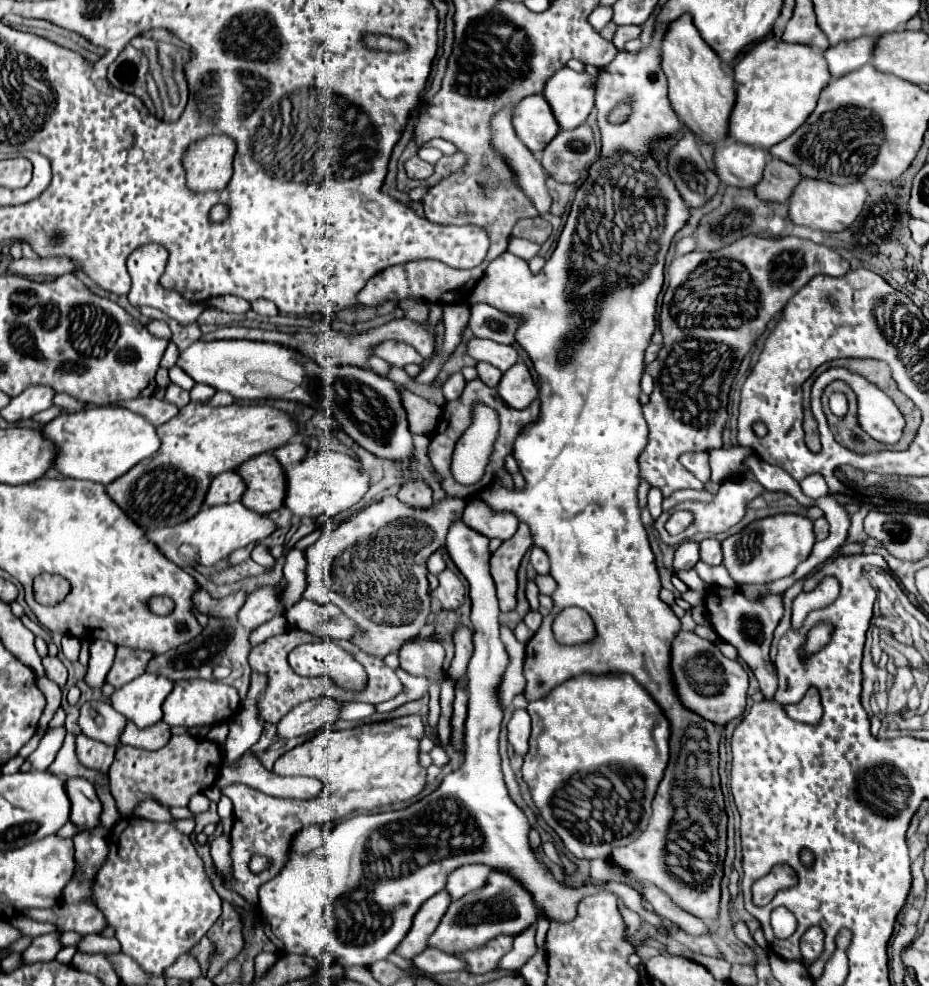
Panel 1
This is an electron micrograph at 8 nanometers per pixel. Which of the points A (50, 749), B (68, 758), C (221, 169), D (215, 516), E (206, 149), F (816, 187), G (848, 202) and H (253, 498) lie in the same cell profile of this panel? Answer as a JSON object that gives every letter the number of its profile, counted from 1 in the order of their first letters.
{"A":1,"B":2,"C":3,"D":4,"E":3,"F":5,"G":5,"H":6}

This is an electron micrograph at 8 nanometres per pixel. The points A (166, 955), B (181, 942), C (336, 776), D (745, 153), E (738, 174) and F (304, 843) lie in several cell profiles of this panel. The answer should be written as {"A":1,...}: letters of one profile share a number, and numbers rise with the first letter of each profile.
{"A":1,"B":1,"C":2,"D":3,"E":3,"F":4}

